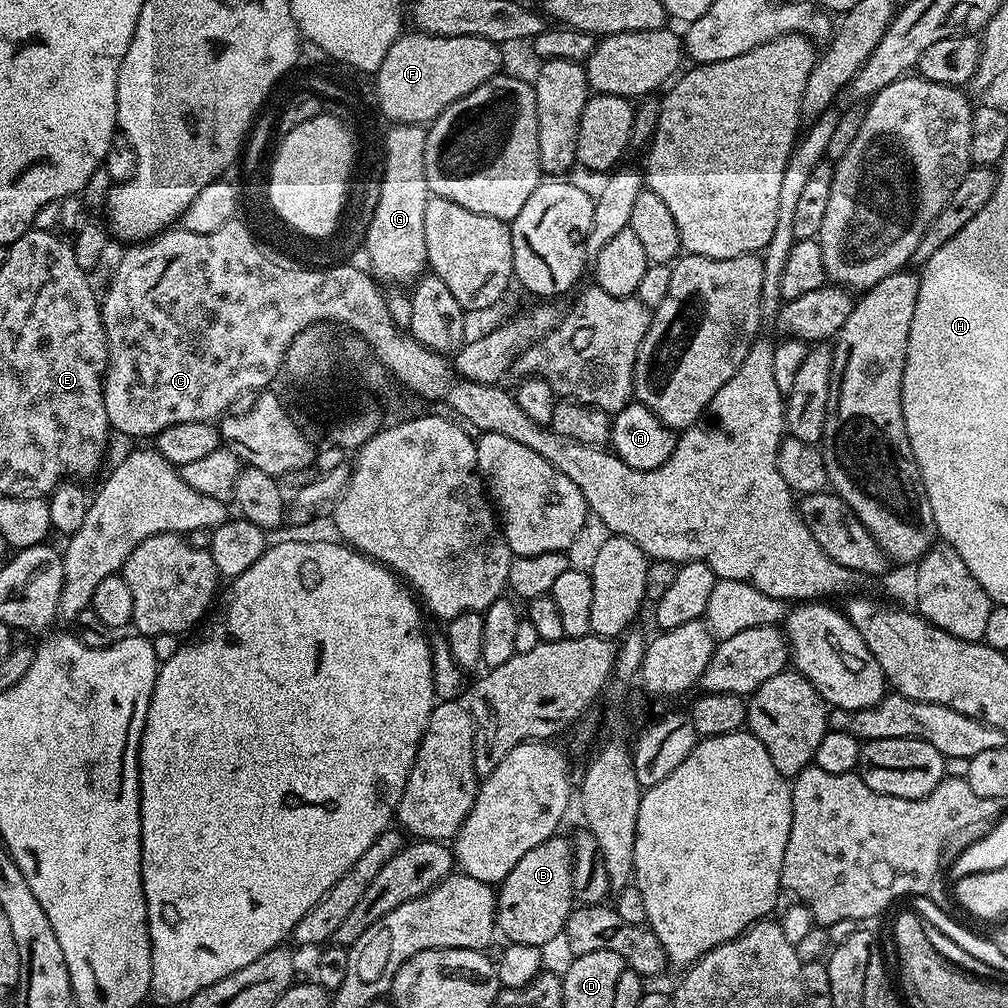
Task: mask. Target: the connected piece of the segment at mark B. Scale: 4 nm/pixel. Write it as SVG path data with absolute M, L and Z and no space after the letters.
M557 834L546 842L538 842L534 850L522 854L522 858L518 858L518 866L514 866L514 870L510 870L510 874L506 874L506 878L500 881L496 893L496 927L499 935L505 936L505 941L540 948L563 933L564 923L573 907L572 841L567 835Z

